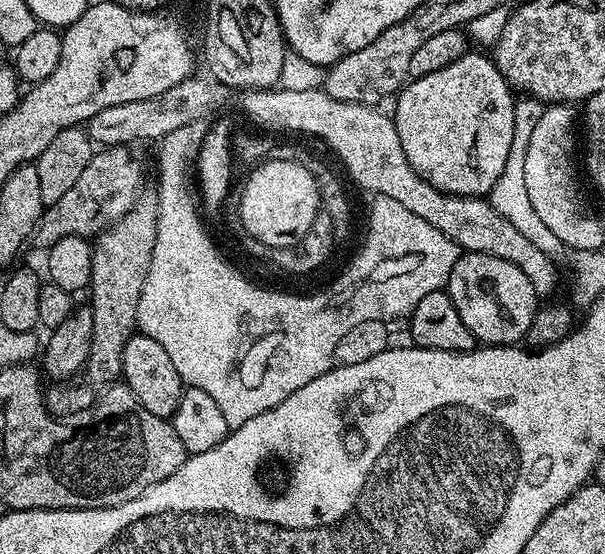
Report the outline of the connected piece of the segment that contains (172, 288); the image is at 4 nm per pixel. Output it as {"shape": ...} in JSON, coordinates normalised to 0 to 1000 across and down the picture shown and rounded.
{"shape":[[[319,217],[268,251],[271,330],[261,341],[261,426],[255,433],[255,455],[231,536],[228,596],[274,628],[306,699],[334,700],[334,708],[347,713],[360,736],[367,736],[377,771],[388,773],[407,765],[407,758],[420,758],[420,751],[433,751],[433,744],[446,744],[446,736],[466,729],[473,715],[547,668],[555,653],[559,621],[579,592],[605,585],[605,578],[640,583],[641,574],[673,576],[691,542],[739,518],[744,491],[764,453],[744,426],[731,426],[724,412],[664,375],[658,361],[621,354],[613,359],[615,381],[608,386],[608,431],[597,440],[582,475],[531,531],[468,531],[463,523],[435,523],[413,504],[402,502],[364,460],[349,426],[337,417],[326,352],[321,347],[317,352],[311,341],[311,312],[319,312],[319,287],[334,267],[344,229],[342,218]]]}

